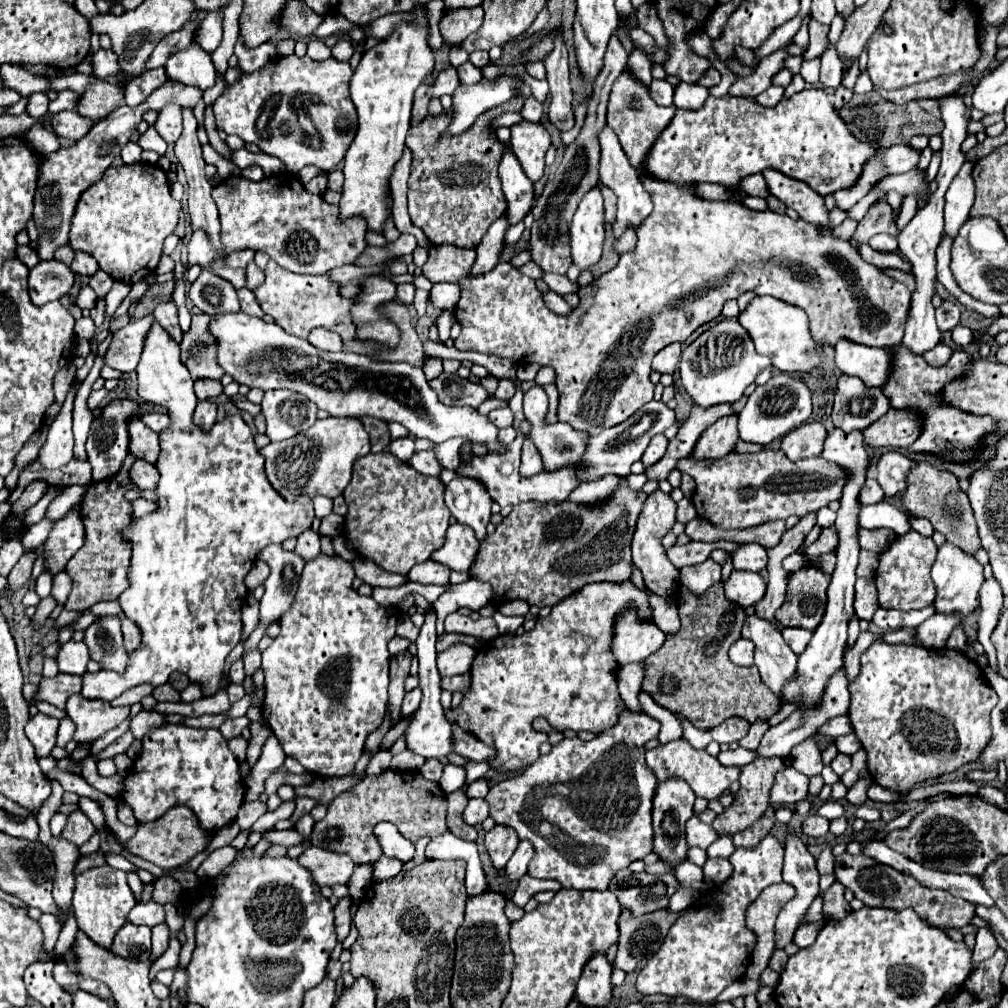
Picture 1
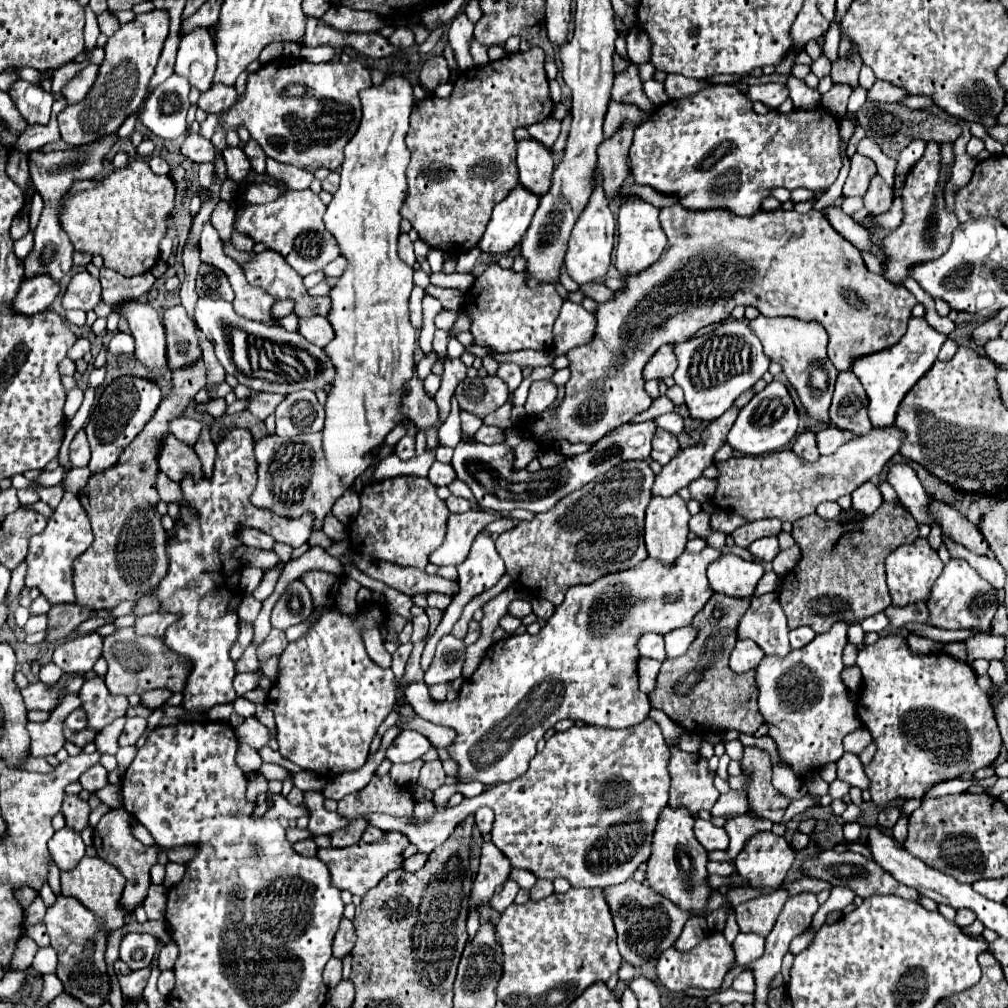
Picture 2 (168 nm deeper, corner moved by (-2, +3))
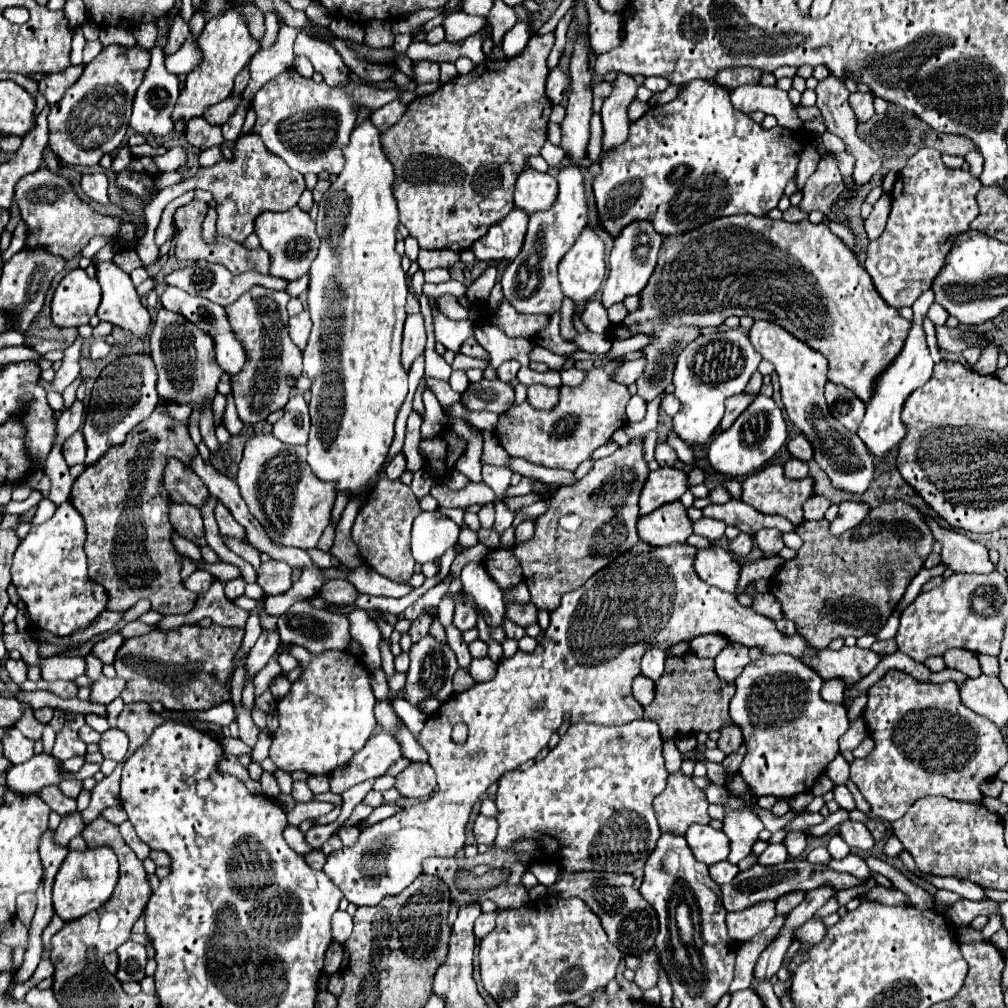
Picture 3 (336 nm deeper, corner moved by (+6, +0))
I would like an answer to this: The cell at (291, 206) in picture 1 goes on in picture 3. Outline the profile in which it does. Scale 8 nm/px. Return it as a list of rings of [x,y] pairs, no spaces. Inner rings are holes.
[[[299,206],[287,212],[263,212],[259,220],[255,220],[255,232],[261,240],[261,248],[265,248],[271,256],[271,268],[269,268],[271,276],[291,282],[307,274],[319,250],[319,236],[315,232],[315,222],[309,218],[307,212],[303,212]]]

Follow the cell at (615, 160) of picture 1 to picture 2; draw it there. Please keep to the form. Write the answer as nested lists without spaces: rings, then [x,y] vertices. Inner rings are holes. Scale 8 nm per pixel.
[[[627,195],[621,199],[619,217],[617,217],[619,243],[617,243],[617,255],[615,255],[617,269],[621,271],[621,275],[639,273],[641,269],[647,269],[649,265],[653,265],[659,259],[661,251],[667,245],[667,237],[663,231],[659,231],[657,215],[659,215],[659,209],[637,195]]]

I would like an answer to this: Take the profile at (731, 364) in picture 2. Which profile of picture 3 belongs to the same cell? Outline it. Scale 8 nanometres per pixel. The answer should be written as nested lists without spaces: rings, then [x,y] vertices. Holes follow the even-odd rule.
[[[721,330],[717,334],[703,334],[691,342],[677,360],[675,366],[675,396],[681,400],[681,410],[673,416],[673,432],[687,446],[703,446],[711,440],[725,412],[725,398],[743,392],[751,374],[757,370],[761,354],[753,348],[749,336],[735,330]]]

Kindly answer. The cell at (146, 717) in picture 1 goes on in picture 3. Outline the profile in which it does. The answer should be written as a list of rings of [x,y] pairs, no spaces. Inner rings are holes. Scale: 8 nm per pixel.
[[[111,728],[111,730],[103,732],[101,742],[99,742],[101,754],[105,758],[115,760],[115,762],[121,762],[125,758],[127,746],[129,746],[129,740],[127,740],[127,736],[119,728]]]

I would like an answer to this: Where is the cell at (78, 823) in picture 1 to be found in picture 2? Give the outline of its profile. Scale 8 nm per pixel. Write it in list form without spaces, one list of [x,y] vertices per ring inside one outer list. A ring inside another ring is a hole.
[[[67,795],[63,799],[63,807],[61,807],[61,813],[65,815],[65,821],[67,821],[67,827],[81,833],[85,827],[87,827],[87,819],[89,819],[89,805],[87,801],[79,799],[77,795]]]

